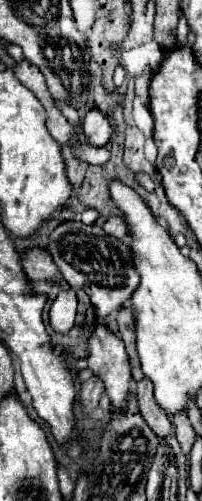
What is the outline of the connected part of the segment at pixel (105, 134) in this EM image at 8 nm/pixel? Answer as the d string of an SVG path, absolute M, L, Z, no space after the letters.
M90 110L82 120L82 130L92 146L106 146L114 134L108 118L100 110Z

